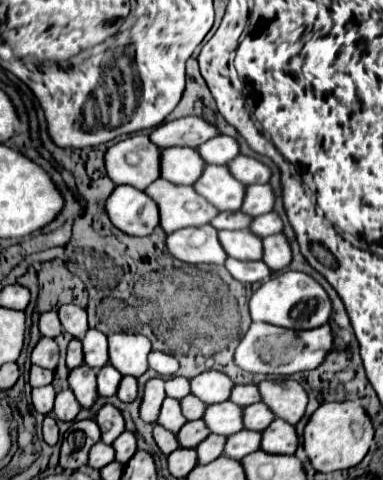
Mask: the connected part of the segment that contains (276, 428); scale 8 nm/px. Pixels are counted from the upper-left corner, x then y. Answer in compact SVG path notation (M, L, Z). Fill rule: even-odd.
M276 418L268 430L262 430L262 440L260 440L260 450L272 452L272 454L294 454L298 446L296 430L292 424Z

